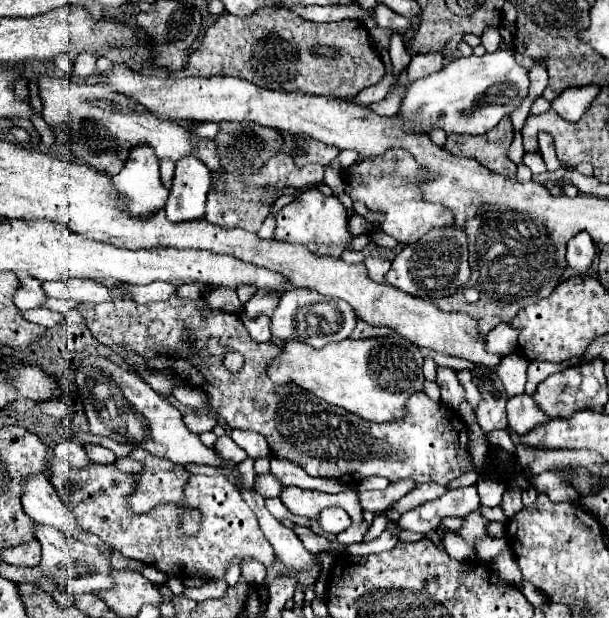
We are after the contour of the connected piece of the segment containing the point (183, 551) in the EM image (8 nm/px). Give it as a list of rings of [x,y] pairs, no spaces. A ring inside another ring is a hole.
[[[52,458],[50,482],[64,506],[74,512],[74,518],[82,530],[96,534],[122,556],[154,566],[168,576],[184,578],[204,572],[212,580],[222,580],[228,564],[240,562],[246,556],[260,560],[266,568],[274,564],[274,550],[262,534],[254,512],[242,500],[238,488],[222,474],[192,474],[186,482],[184,500],[180,504],[156,504],[146,514],[136,514],[126,504],[126,498],[136,490],[136,476],[116,470],[114,464],[90,462],[88,466],[76,470],[66,462]],[[188,510],[198,510],[202,516],[196,536],[186,536],[180,530],[182,514]]]

